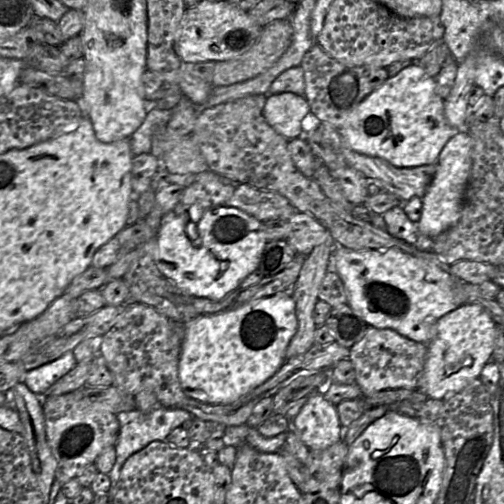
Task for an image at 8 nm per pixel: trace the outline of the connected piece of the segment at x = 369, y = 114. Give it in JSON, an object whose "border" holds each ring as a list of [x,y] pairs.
{"border":[[[414,61],[396,76],[389,77],[370,93],[338,129],[348,147],[367,156],[381,158],[398,168],[417,167],[436,163],[449,139],[457,132],[447,121],[444,100],[437,93],[435,78]]]}

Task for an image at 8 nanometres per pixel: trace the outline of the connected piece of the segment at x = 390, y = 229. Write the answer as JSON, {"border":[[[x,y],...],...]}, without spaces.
{"border":[[[401,204],[393,207],[383,214],[387,232],[398,239],[401,239],[421,251],[433,250],[433,239],[422,234],[417,223],[411,221],[405,214]]]}

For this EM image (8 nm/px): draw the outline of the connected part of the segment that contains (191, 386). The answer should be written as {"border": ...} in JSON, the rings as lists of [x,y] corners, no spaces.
{"border":[[[274,295],[228,308],[215,314],[197,316],[184,324],[178,376],[184,393],[201,403],[231,404],[272,377],[286,361],[287,347],[297,332],[295,302],[289,295]]]}

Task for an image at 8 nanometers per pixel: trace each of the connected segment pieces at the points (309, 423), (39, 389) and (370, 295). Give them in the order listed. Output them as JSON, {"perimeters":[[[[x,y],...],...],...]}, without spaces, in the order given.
{"perimeters":[[[[313,392],[299,413],[292,420],[292,428],[310,450],[326,449],[343,438],[343,428],[337,406],[324,395]]],[[[68,351],[59,358],[25,372],[23,382],[37,396],[44,396],[47,389],[68,373],[77,364],[73,352]]],[[[336,247],[331,269],[338,273],[344,284],[348,305],[368,326],[392,329],[423,344],[433,339],[437,321],[442,316],[468,303],[469,299],[495,299],[502,289],[492,281],[481,284],[461,281],[435,263],[398,248],[355,251]]]]}

